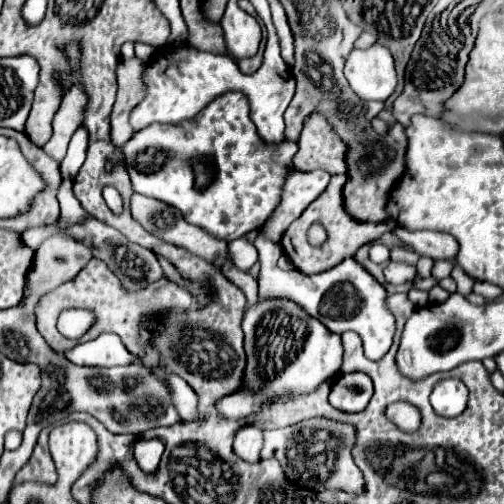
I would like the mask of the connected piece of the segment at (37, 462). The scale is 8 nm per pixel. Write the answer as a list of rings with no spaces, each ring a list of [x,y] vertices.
[[[55,424],[47,426],[41,430],[39,434],[39,440],[35,444],[35,450],[31,454],[31,458],[27,460],[27,464],[17,472],[15,480],[13,480],[13,488],[21,482],[29,482],[29,480],[35,480],[35,482],[45,482],[45,484],[55,484],[57,482],[57,470],[53,466],[53,460],[51,460],[51,454],[49,454],[49,448],[47,448],[47,436],[51,432]]]

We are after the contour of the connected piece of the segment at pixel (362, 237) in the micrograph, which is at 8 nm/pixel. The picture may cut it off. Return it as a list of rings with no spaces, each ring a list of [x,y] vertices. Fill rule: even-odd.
[[[333,175],[330,179],[329,186],[325,188],[325,192],[313,204],[309,204],[309,208],[289,226],[289,230],[281,238],[281,246],[283,246],[285,256],[303,274],[325,272],[325,270],[337,266],[339,262],[343,262],[345,258],[351,258],[357,252],[359,246],[381,238],[387,230],[391,232],[391,230],[397,228],[395,222],[377,222],[377,224],[373,224],[373,222],[357,222],[357,220],[353,220],[345,212],[345,208],[343,208],[342,189],[345,182],[345,175]],[[311,222],[323,222],[327,226],[327,230],[329,230],[329,242],[325,242],[325,246],[321,246],[321,248],[313,248],[307,242],[307,228],[311,226]]]

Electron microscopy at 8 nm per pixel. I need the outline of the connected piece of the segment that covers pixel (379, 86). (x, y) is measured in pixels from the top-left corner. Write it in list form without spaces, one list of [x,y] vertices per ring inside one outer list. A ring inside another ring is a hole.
[[[373,44],[367,50],[353,50],[345,62],[345,78],[361,100],[387,100],[397,86],[393,58],[381,44]]]

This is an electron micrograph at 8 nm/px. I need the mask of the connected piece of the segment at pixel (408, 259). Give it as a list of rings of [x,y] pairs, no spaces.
[[[393,248],[391,250],[391,260],[397,260],[397,262],[405,262],[405,264],[415,264],[419,258],[417,252],[409,250],[409,248]]]

